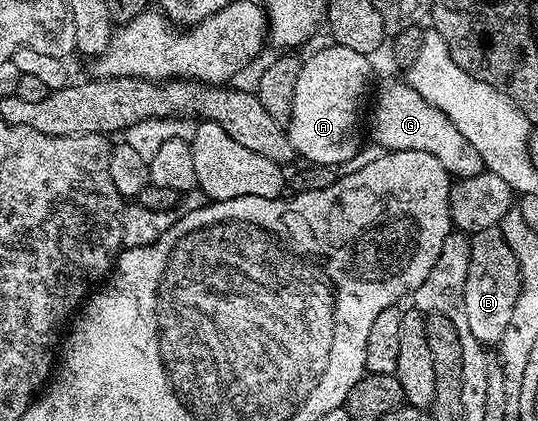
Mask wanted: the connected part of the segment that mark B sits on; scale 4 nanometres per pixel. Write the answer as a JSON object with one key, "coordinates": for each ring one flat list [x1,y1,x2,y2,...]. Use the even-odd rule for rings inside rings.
{"coordinates":[[501,226,489,227,488,229,480,229,470,235,470,260,468,261,468,281,464,281,464,314,468,316,468,329,472,329,472,337,476,337,476,341,480,341,483,345,497,345,504,335,504,331,508,327,508,323,512,318,513,305,516,303,517,295,521,290,521,273,518,271,516,256,509,248,509,243,505,239,505,233]]}

